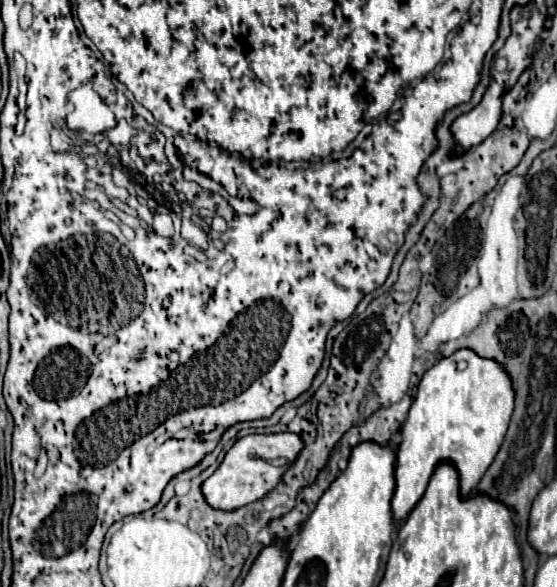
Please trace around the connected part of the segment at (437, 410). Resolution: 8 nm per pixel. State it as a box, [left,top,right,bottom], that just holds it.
[392,349,514,525]

